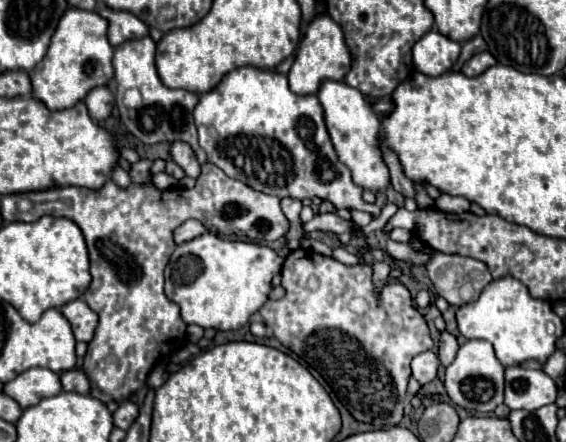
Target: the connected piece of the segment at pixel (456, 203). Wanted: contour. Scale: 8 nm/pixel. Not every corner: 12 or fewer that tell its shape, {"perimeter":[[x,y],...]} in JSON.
{"perimeter":[[440,193],[436,207],[446,213],[464,213],[470,201]]}

